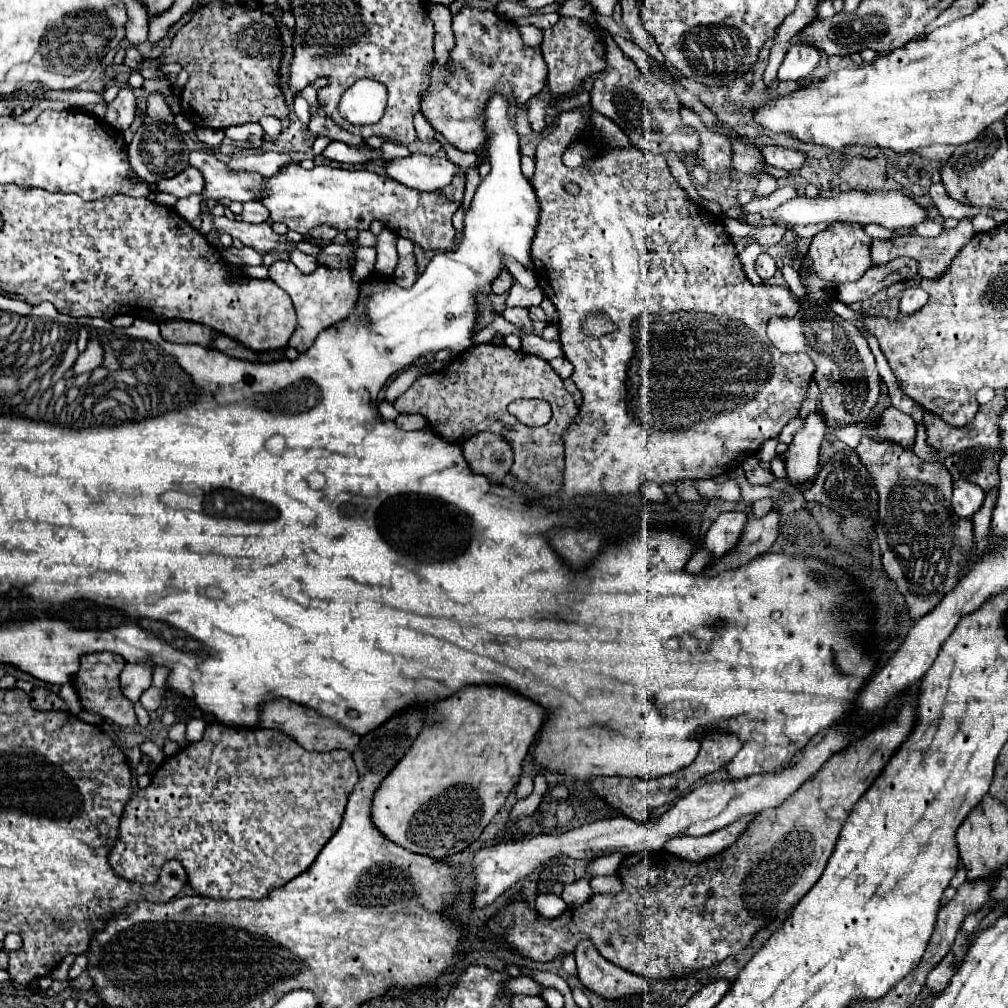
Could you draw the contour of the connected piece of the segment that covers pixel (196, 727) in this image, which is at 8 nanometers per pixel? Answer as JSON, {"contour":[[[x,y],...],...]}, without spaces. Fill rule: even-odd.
{"contour":[[[203,718],[191,720],[191,722],[187,724],[187,742],[197,742],[197,740],[201,740],[203,730],[205,730],[205,720],[203,720]]]}

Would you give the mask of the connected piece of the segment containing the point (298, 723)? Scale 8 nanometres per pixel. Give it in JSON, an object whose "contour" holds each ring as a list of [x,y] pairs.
{"contour":[[[285,698],[281,700],[273,700],[273,702],[267,702],[261,710],[261,720],[259,720],[259,728],[279,728],[283,730],[285,734],[289,734],[291,738],[295,738],[305,750],[317,750],[317,752],[331,752],[331,750],[337,750],[337,748],[343,748],[343,750],[349,750],[353,752],[355,746],[359,744],[359,738],[355,732],[349,732],[345,730],[343,726],[339,726],[337,722],[333,722],[331,718],[325,718],[325,716],[319,716],[319,712],[311,710],[311,708],[305,708],[301,704],[295,704],[295,702],[289,702]]]}

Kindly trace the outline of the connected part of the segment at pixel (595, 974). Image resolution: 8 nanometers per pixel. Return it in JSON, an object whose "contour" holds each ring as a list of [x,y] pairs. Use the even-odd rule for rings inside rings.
{"contour":[[[579,944],[575,950],[577,970],[581,984],[591,990],[593,994],[607,998],[607,1000],[619,1000],[623,996],[635,996],[635,994],[649,994],[651,988],[647,986],[647,980],[643,976],[631,974],[627,970],[621,970],[619,966],[611,964],[603,956],[597,954],[593,944]]]}

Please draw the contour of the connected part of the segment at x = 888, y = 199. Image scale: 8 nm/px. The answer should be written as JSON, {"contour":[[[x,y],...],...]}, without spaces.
{"contour":[[[845,192],[837,198],[805,198],[797,196],[775,210],[775,218],[785,220],[789,224],[817,224],[817,222],[849,222],[849,224],[879,224],[883,228],[909,228],[921,224],[927,214],[925,210],[903,192]]]}

